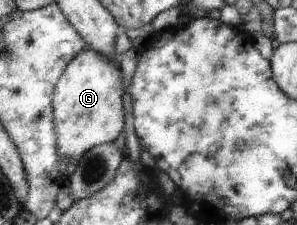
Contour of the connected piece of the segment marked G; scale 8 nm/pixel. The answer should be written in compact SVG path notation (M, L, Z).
M85 48L65 66L53 92L52 106L55 116L53 123L59 137L58 150L62 155L63 171L66 174L74 173L79 166L79 161L96 144L113 143L118 136L121 136L120 132L124 128L122 96L125 92L126 89L122 86L122 74L118 70L118 64L114 66L112 60L98 54L95 50Z

